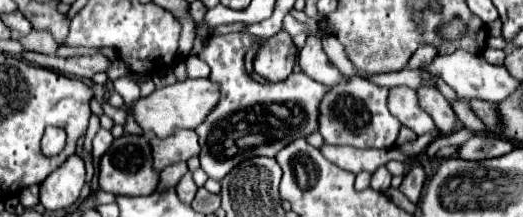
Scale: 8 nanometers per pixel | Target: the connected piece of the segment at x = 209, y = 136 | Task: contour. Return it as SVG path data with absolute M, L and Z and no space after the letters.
M247 33L211 35L205 51L199 55L211 67L209 79L221 83L219 107L213 109L205 123L195 129L201 143L201 169L217 181L245 159L257 155L275 157L291 141L315 133L319 129L319 105L329 93L327 85L313 81L301 73L299 67L295 67L295 71L281 83L255 83L245 73L243 65L245 47L249 47L251 41L253 37Z

